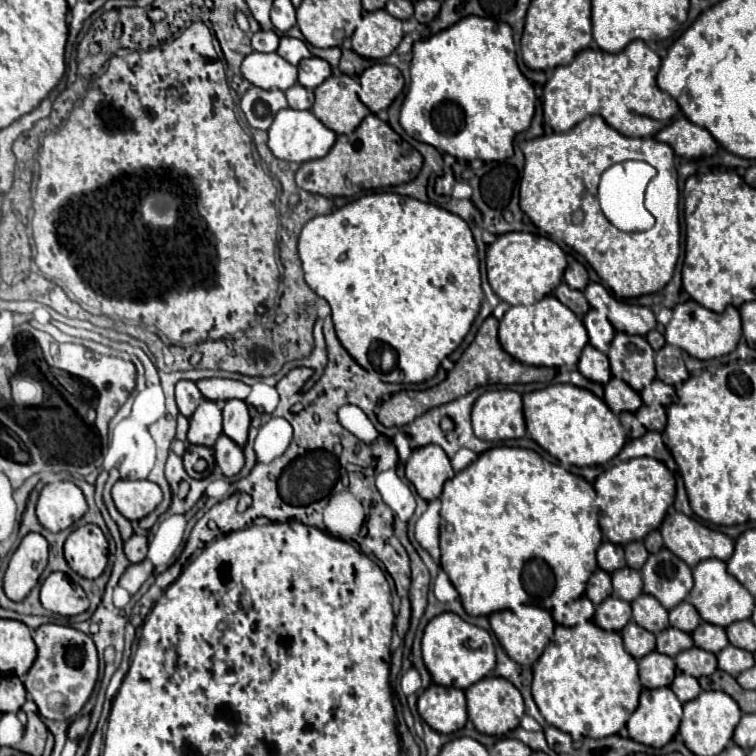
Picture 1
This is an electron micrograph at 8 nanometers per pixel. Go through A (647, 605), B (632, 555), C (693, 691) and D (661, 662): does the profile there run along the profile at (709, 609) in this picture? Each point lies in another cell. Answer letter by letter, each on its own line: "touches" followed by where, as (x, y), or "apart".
A: apart
B: apart
C: apart
D: apart

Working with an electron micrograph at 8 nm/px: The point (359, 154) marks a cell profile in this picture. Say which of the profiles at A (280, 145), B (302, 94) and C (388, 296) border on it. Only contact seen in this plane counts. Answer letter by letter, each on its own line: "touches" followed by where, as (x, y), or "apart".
A: touches (325, 155)
B: apart
C: touches (365, 193)

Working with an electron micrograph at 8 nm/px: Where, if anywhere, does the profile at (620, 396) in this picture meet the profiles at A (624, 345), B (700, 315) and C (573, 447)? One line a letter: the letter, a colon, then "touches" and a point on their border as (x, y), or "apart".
A: touches (626, 383)
B: apart
C: touches (609, 407)

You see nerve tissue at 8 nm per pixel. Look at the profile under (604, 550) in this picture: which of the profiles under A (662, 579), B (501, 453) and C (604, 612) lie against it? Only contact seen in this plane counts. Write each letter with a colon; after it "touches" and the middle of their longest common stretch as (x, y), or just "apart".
A: apart
B: touches (596, 552)
C: apart

